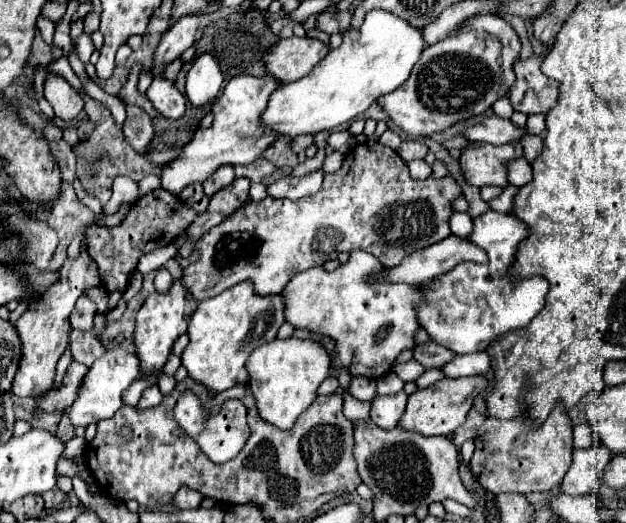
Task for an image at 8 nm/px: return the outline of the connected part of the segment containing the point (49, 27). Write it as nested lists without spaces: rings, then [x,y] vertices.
[[[42,16],[38,18],[36,22],[36,28],[40,31],[42,38],[52,47],[53,44],[53,36],[55,31],[55,24],[53,21],[46,19]]]

